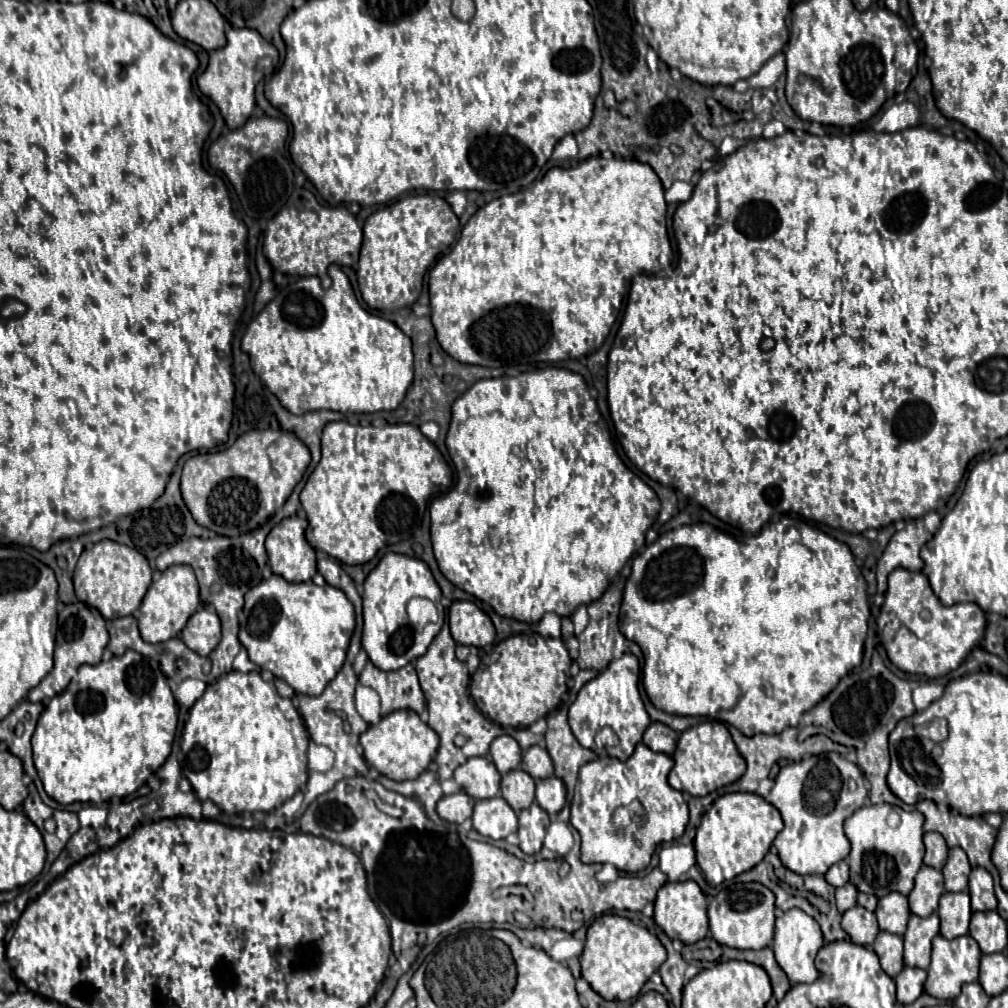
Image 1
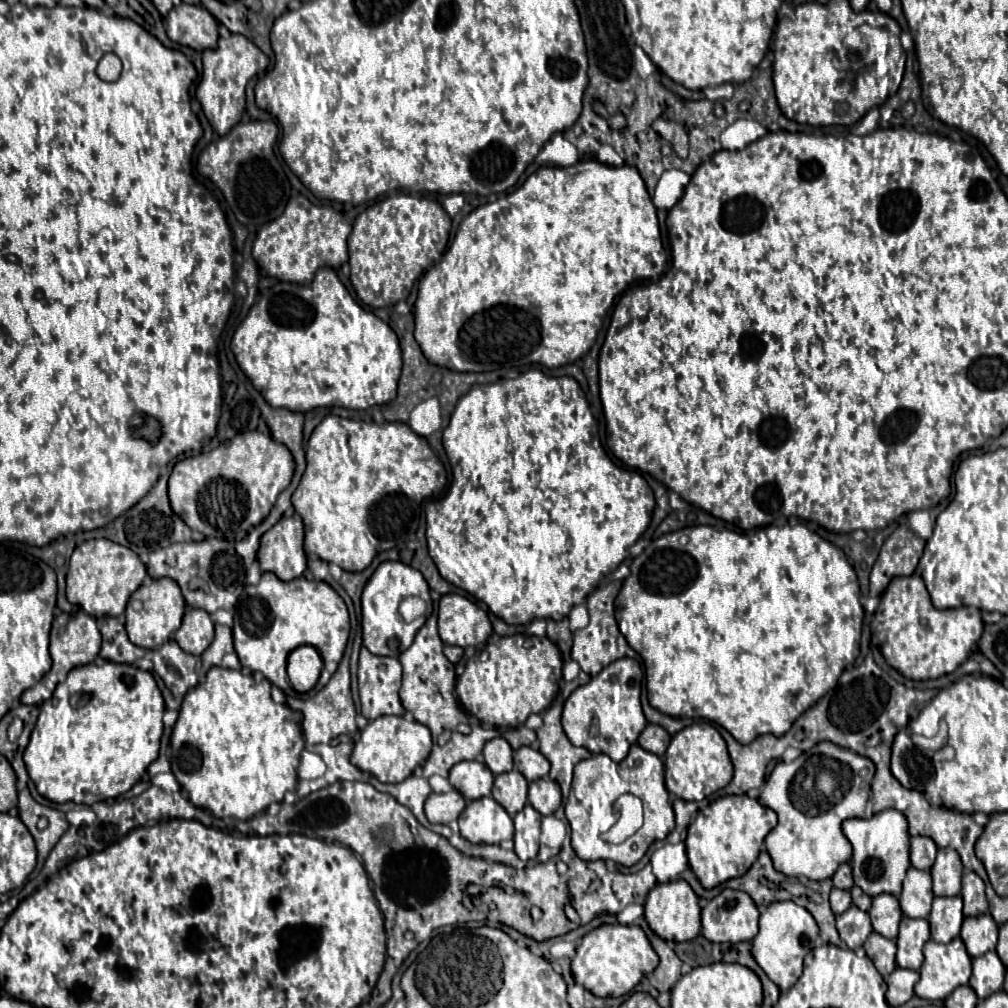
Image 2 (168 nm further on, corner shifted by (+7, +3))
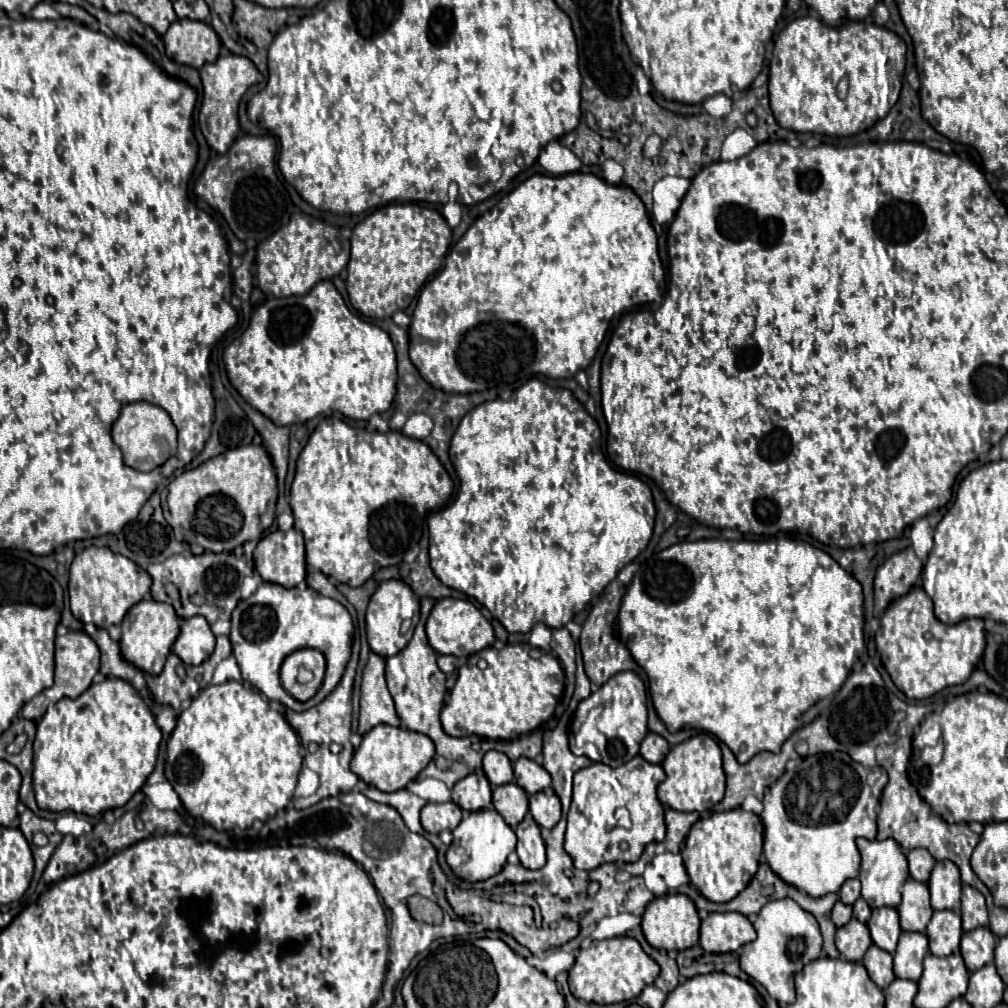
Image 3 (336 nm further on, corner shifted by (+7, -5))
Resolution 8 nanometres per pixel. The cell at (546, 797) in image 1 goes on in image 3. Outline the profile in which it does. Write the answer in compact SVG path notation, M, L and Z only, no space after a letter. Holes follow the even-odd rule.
M541 791L529 797L529 813L541 827L555 827L561 819L561 801L553 791Z

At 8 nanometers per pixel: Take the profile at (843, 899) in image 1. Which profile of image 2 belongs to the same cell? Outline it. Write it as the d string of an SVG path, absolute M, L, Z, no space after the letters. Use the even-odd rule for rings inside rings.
M831 889L831 909L835 915L841 915L851 905L851 893L847 889Z

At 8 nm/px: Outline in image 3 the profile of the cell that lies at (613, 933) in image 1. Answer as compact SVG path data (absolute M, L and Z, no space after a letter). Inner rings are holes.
M613 937L605 941L591 941L589 947L577 951L577 961L569 971L569 989L571 993L587 1003L621 1003L635 999L643 987L653 985L659 969L657 963L641 949L637 939L631 937Z

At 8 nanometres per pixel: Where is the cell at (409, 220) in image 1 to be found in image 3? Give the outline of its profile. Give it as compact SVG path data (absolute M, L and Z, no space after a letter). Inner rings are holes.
M391 203L375 209L365 221L361 221L351 235L351 259L347 265L347 293L353 309L363 317L383 319L391 317L395 311L405 309L413 297L419 293L429 275L439 271L445 253L452 244L452 230L447 221L429 207L417 203Z

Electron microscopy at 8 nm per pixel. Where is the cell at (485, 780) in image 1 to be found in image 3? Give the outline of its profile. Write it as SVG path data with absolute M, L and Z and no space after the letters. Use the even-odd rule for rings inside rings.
M475 773L457 781L453 787L453 803L461 805L465 811L491 809L491 785L487 777L479 777Z

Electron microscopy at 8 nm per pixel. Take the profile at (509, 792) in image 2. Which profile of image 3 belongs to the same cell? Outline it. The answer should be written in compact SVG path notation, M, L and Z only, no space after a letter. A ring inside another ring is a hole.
M509 783L493 787L493 805L501 813L505 823L515 829L527 813L529 799L527 793L517 783Z

